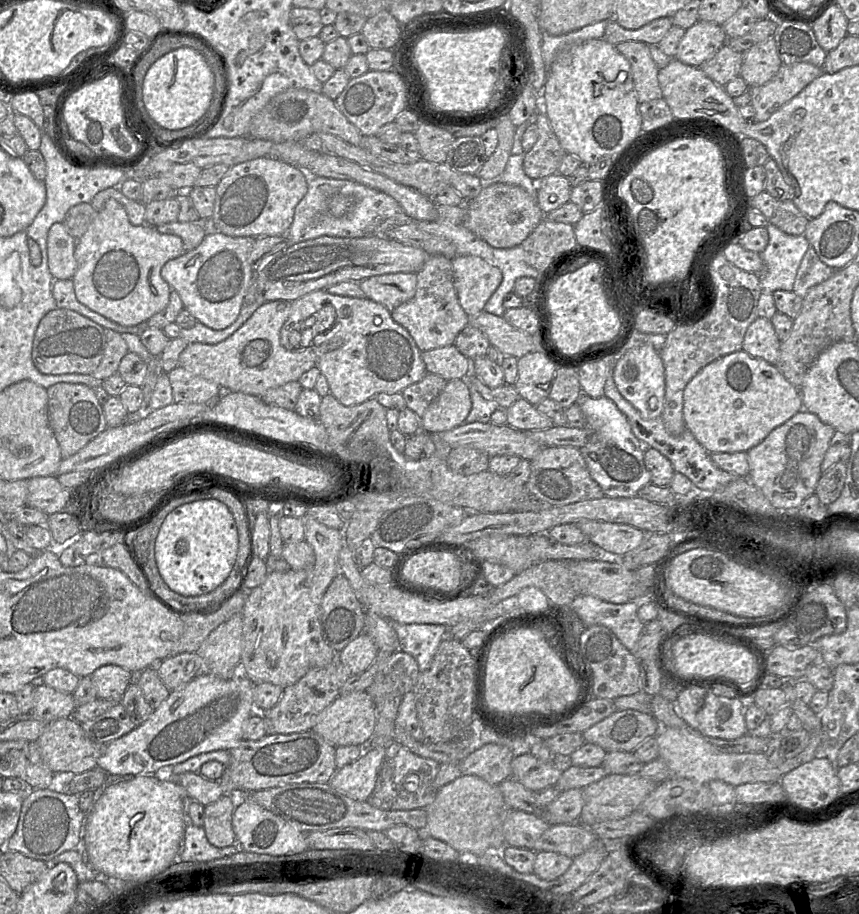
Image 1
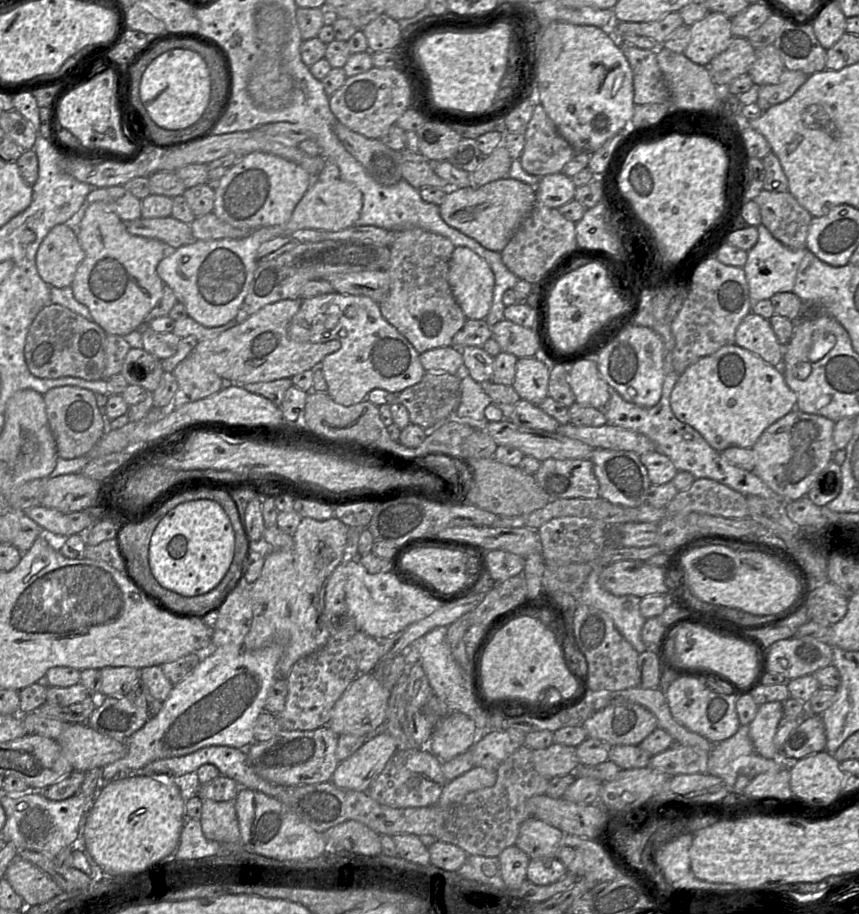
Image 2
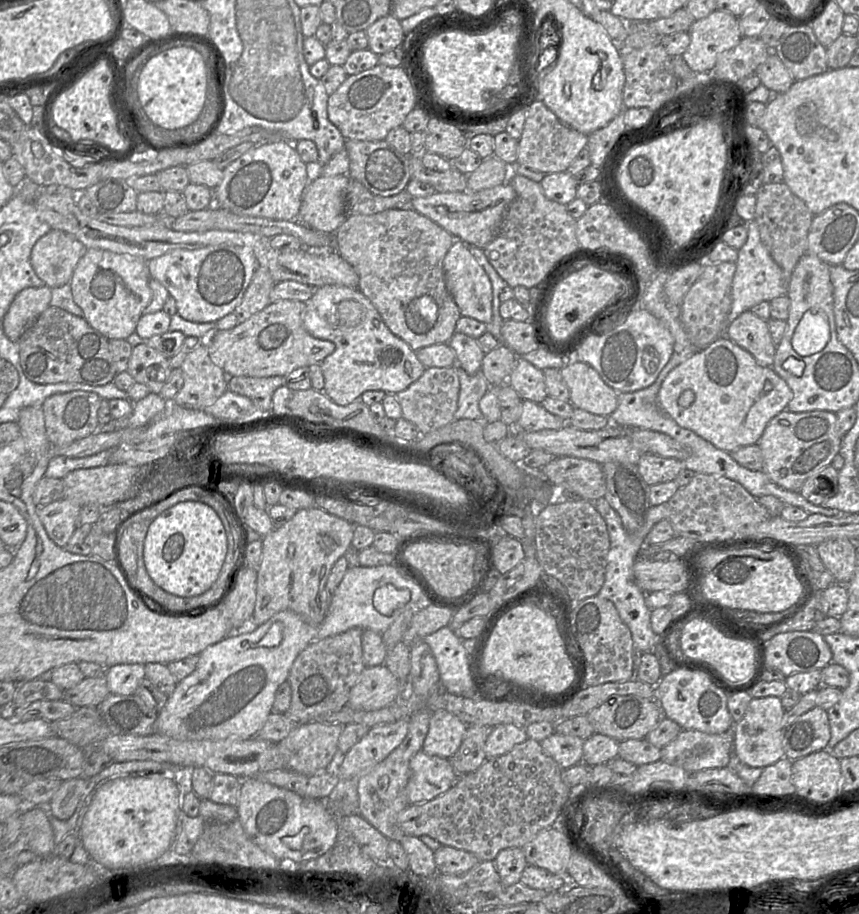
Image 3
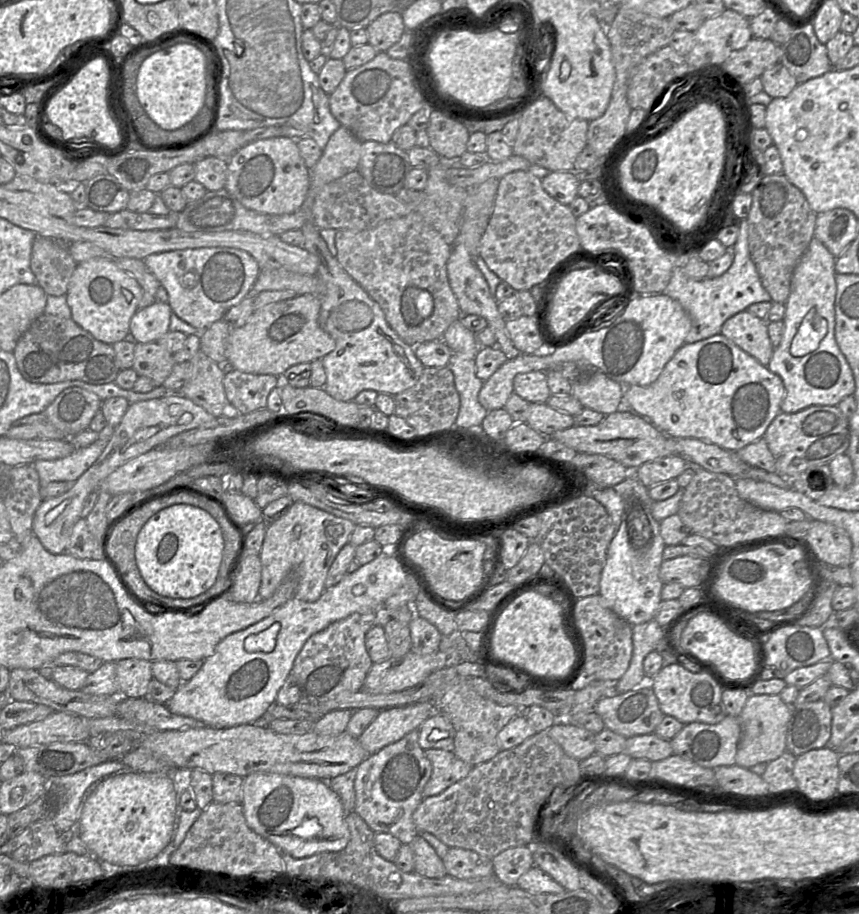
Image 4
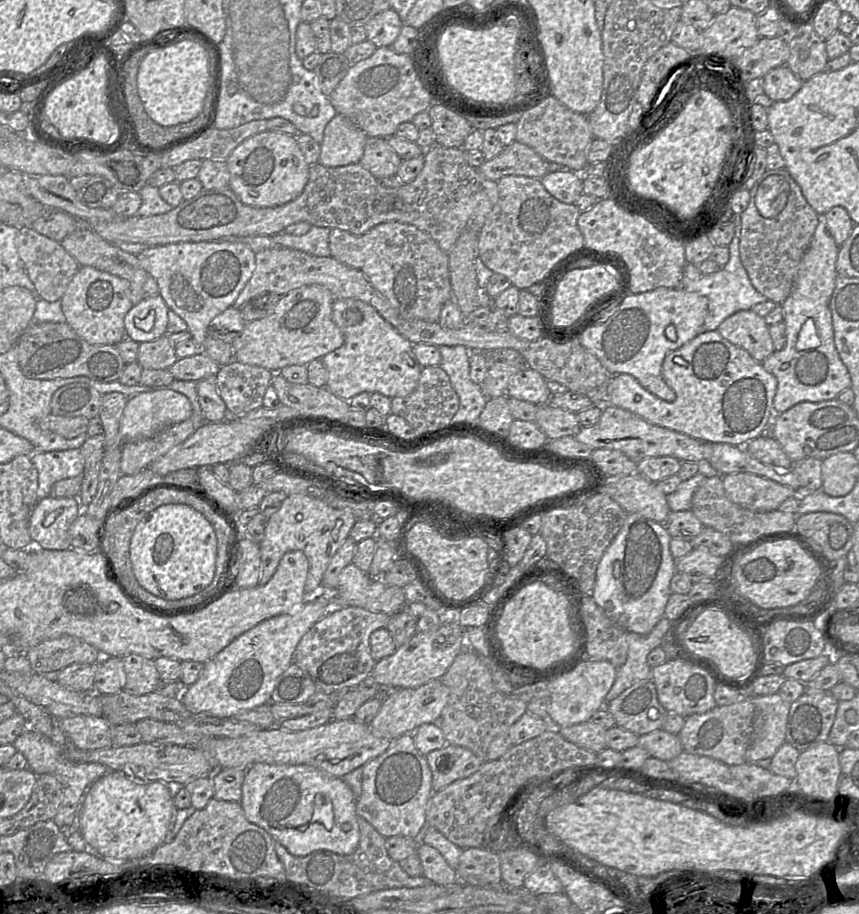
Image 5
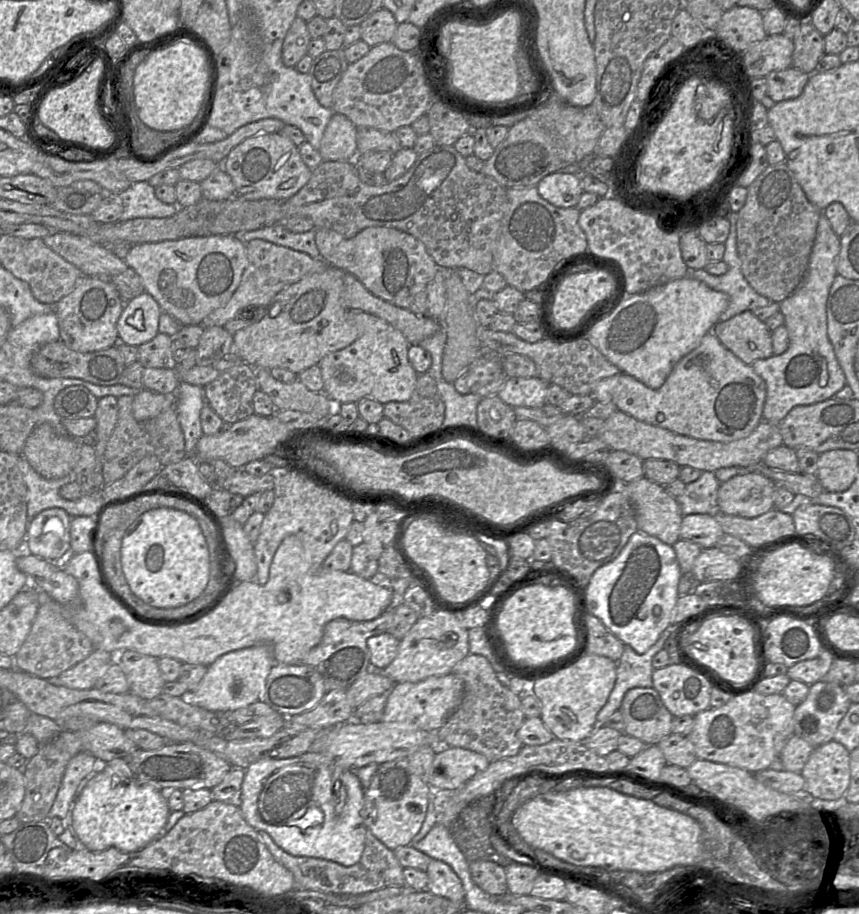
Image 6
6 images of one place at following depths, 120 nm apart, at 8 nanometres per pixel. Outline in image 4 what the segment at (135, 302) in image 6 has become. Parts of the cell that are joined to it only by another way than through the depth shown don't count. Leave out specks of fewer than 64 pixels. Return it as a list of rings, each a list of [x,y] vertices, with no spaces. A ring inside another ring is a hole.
[[[154,302],[139,309],[130,320],[130,333],[137,343],[156,342],[169,331],[171,307],[168,303]]]

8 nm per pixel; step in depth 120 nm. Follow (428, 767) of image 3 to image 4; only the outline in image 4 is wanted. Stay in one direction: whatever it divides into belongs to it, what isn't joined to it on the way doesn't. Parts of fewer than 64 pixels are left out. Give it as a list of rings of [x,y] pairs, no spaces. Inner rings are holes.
[[[426,749],[432,764],[432,774],[423,789],[423,798],[435,796],[465,778],[473,766],[461,760],[453,750]]]

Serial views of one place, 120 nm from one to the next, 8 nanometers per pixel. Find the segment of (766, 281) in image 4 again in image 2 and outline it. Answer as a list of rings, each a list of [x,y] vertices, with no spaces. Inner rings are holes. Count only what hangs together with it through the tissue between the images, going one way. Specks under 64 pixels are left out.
[[[761,190],[753,199],[759,206],[761,224],[789,249],[805,248],[812,216],[787,192]]]

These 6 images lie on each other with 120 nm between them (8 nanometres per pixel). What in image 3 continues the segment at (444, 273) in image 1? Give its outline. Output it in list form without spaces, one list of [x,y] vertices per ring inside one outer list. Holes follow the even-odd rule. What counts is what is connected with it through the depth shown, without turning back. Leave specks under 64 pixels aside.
[[[387,209],[371,215],[348,214],[335,234],[336,252],[339,253],[346,262],[353,266],[359,276],[358,289],[373,303],[383,321],[393,334],[404,340],[414,351],[433,344],[449,342],[456,332],[456,323],[461,317],[461,314],[445,282],[444,259],[454,243],[454,237],[448,231],[414,209]]]

